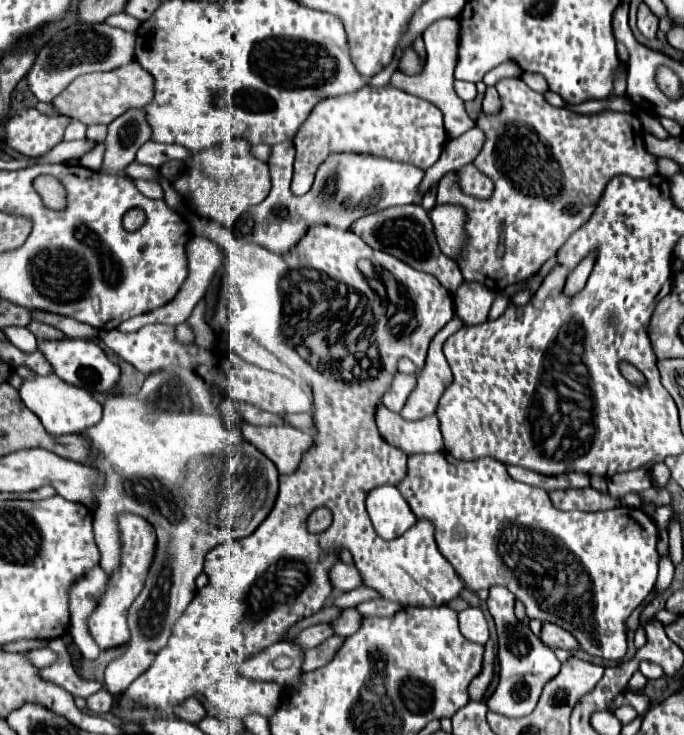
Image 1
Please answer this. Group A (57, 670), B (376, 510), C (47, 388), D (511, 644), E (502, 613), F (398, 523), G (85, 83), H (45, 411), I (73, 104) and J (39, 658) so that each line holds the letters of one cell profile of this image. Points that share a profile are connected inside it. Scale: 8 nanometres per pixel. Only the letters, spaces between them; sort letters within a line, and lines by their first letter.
A
B F
C H
D E
G I
J

